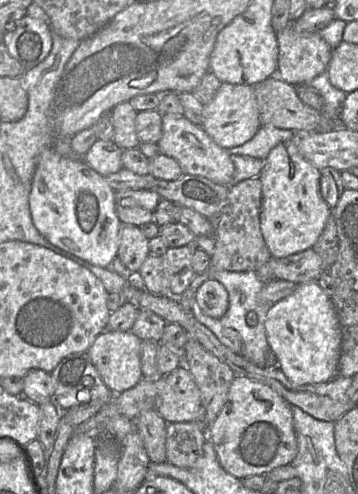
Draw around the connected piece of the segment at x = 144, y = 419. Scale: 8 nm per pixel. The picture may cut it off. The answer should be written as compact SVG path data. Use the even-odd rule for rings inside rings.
M155 409L141 411L132 421L142 437L150 462L167 462L167 422Z

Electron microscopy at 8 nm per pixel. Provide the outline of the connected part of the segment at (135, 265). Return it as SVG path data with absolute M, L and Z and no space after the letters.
M122 225L119 233L117 257L131 272L138 272L149 255L148 241L139 227Z

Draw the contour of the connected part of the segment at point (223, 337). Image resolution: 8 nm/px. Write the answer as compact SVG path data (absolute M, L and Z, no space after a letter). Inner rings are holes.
M217 271L211 275L210 279L217 280L221 283L228 293L229 306L223 317L216 319L205 315L196 303L194 297L181 296L180 300L177 301L184 309L190 311L195 319L209 329L231 352L241 355L259 368L269 367L269 365L267 365L267 352L269 352L270 346L267 342L265 321L272 305L259 300L259 294L264 283L260 281L254 271ZM249 312L255 312L257 315L257 323L254 326L249 326L246 322L246 316Z

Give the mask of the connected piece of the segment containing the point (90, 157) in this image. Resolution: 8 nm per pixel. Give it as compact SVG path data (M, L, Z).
M96 140L85 153L84 162L95 172L105 177L121 170L122 149L112 140Z

